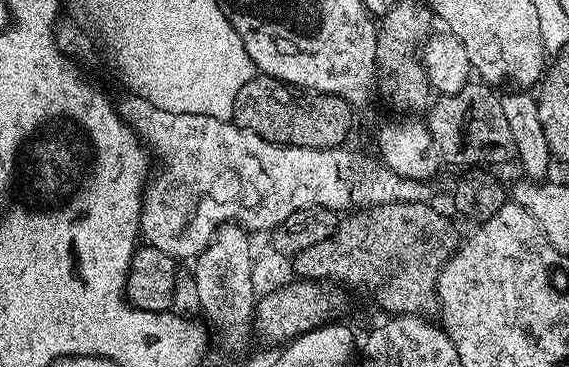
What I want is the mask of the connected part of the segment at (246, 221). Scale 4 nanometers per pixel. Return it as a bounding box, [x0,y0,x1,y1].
[118,93,425,261]

